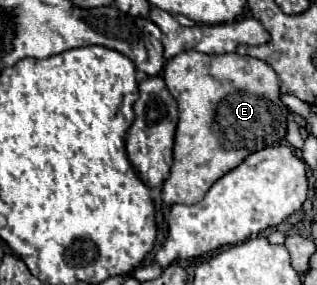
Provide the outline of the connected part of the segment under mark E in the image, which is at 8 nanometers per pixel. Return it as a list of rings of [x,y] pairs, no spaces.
[[[187,50],[167,60],[163,80],[179,110],[171,176],[161,194],[165,204],[197,204],[223,174],[239,166],[249,154],[277,146],[287,136],[289,110],[281,102],[277,74],[259,58],[209,56]]]

